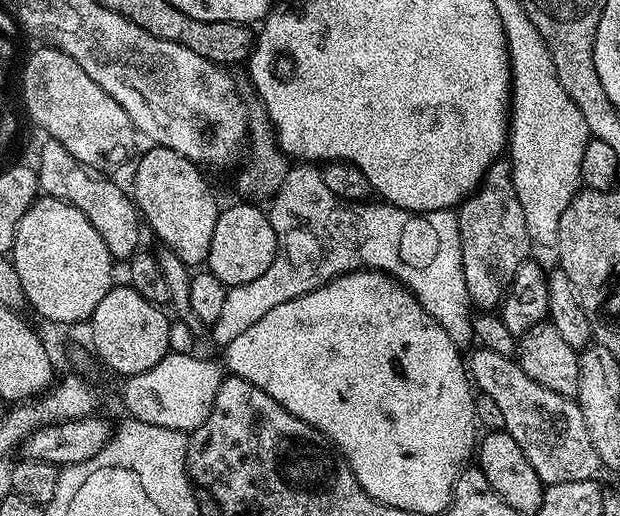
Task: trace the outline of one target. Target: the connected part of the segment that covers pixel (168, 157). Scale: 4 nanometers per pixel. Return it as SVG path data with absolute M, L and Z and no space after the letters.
M151 146L148 149L135 168L135 192L133 188L135 207L139 209L146 227L148 224L155 231L155 236L164 249L175 254L185 265L202 265L209 254L209 242L213 242L213 226L217 226L221 204L215 201L206 178L199 173L202 172L200 165L168 148Z

